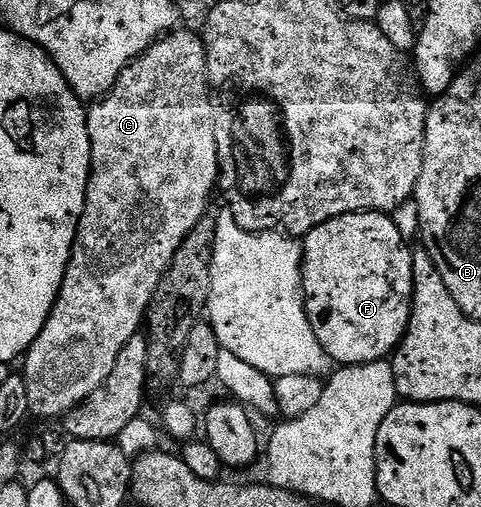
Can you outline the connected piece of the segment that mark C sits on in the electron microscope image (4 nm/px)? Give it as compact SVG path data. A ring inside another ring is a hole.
M176 29L155 44L143 55L137 56L131 66L126 67L117 77L117 81L111 90L102 99L92 102L87 112L87 124L89 125L89 141L91 142L91 176L87 186L87 200L85 201L85 213L79 218L79 228L75 234L75 244L71 250L71 260L65 273L65 281L59 290L57 301L33 345L25 356L27 364L21 368L23 380L27 382L29 389L29 405L31 415L39 419L62 420L74 407L80 407L83 399L89 397L113 373L113 364L117 362L117 353L125 349L133 336L140 334L145 323L145 316L149 305L155 296L157 285L161 285L163 275L169 269L177 249L181 249L181 241L189 237L189 233L208 214L211 203L211 194L216 194L219 182L219 154L217 153L217 137L215 136L215 122L213 121L213 105L211 93L207 82L207 47L202 38L191 31Z

